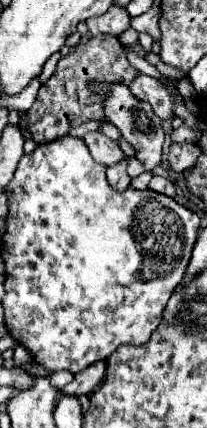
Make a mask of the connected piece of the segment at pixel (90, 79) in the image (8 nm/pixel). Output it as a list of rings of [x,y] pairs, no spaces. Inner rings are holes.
[[[98,34],[88,42],[78,44],[68,56],[60,58],[56,72],[46,84],[40,86],[34,104],[26,112],[28,132],[32,140],[36,144],[52,142],[66,136],[70,128],[76,128],[88,120],[106,120],[104,90],[108,90],[108,86],[112,86],[114,82],[124,82],[128,86],[138,74],[140,72],[130,66],[124,46],[114,36]],[[96,86],[100,86],[100,90],[96,90]]]

